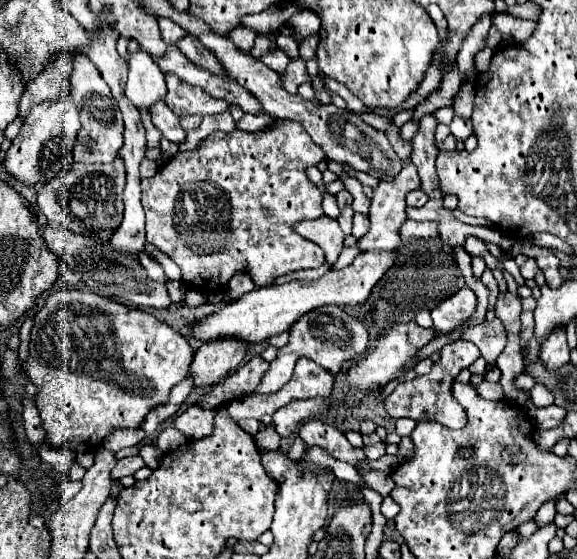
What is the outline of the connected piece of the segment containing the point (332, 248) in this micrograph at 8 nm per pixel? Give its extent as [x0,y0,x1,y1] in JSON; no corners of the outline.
[293,216,345,266]

